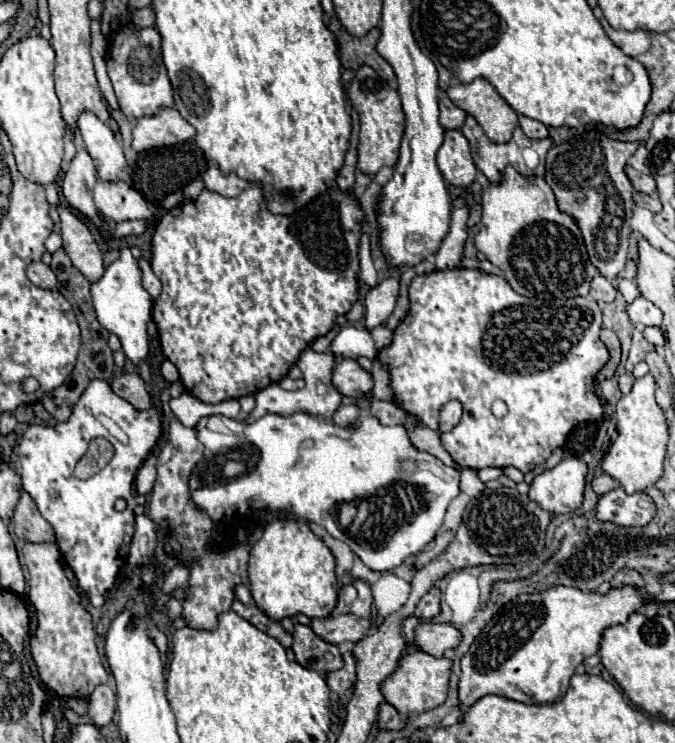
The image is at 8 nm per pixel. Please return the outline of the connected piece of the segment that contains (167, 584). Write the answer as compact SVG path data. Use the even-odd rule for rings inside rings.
M177 564L165 578L161 592L169 594L176 588L188 586L189 570L184 564Z

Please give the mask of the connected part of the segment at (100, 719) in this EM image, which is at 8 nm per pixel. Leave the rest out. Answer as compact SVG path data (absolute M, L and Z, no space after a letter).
M102 684L90 694L90 706L88 706L88 716L96 726L106 726L114 718L114 708L116 708L116 694L110 686Z

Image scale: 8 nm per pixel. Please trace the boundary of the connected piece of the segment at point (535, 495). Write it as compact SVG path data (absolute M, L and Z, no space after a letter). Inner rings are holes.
M576 456L564 458L558 466L554 466L552 470L546 470L546 472L538 474L532 480L528 496L534 502L538 502L544 510L548 510L552 514L568 514L568 512L576 510L582 504L584 484L586 484L586 472L588 472L588 466L580 458L576 458Z

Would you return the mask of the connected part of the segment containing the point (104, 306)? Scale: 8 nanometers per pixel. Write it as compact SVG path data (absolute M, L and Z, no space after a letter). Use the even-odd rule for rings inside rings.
M128 248L120 250L120 258L112 262L104 276L92 284L92 300L94 300L94 310L98 316L98 322L112 334L116 334L122 342L124 354L138 364L140 360L146 358L148 354L148 334L146 326L152 320L152 298L150 294L142 288L142 272L138 266L138 260L130 254Z

